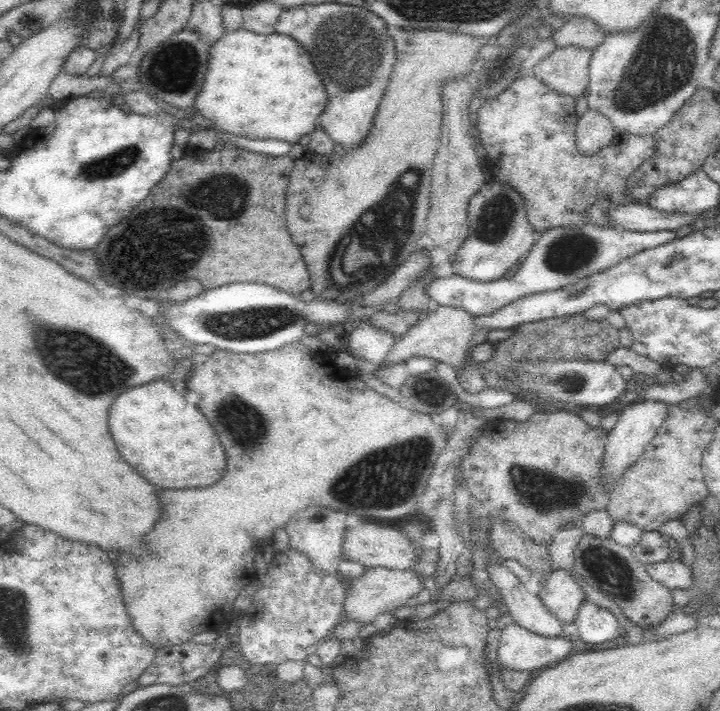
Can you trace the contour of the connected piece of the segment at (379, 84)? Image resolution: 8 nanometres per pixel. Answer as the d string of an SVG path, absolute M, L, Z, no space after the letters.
M302 4L283 10L275 24L275 32L288 35L300 43L312 58L320 75L328 104L318 116L318 124L335 145L345 150L364 144L380 100L392 74L396 51L391 29L378 15L348 4Z

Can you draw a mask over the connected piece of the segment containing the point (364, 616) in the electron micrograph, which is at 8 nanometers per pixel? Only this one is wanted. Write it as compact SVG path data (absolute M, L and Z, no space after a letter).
M382 566L364 568L360 577L349 579L350 589L346 592L342 611L348 620L360 622L363 625L372 623L378 614L399 608L408 598L422 592L425 585L425 580L422 578L423 576L417 574L414 568L406 570L389 569Z

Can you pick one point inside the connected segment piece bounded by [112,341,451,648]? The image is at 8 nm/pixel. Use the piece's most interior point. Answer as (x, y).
(295, 437)

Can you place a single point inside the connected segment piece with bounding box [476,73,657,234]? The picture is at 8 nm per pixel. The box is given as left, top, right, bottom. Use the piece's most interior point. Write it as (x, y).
(528, 131)

